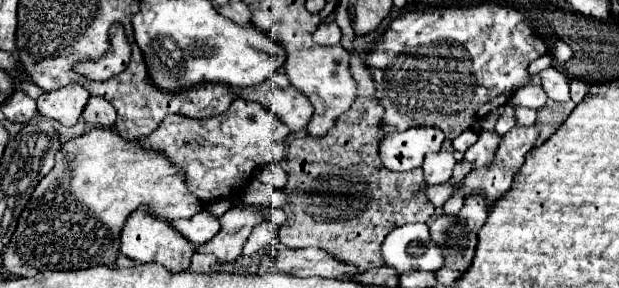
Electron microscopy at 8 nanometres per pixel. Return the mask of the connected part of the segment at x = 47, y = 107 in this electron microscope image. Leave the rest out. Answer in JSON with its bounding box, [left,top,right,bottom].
[37,83,89,125]

